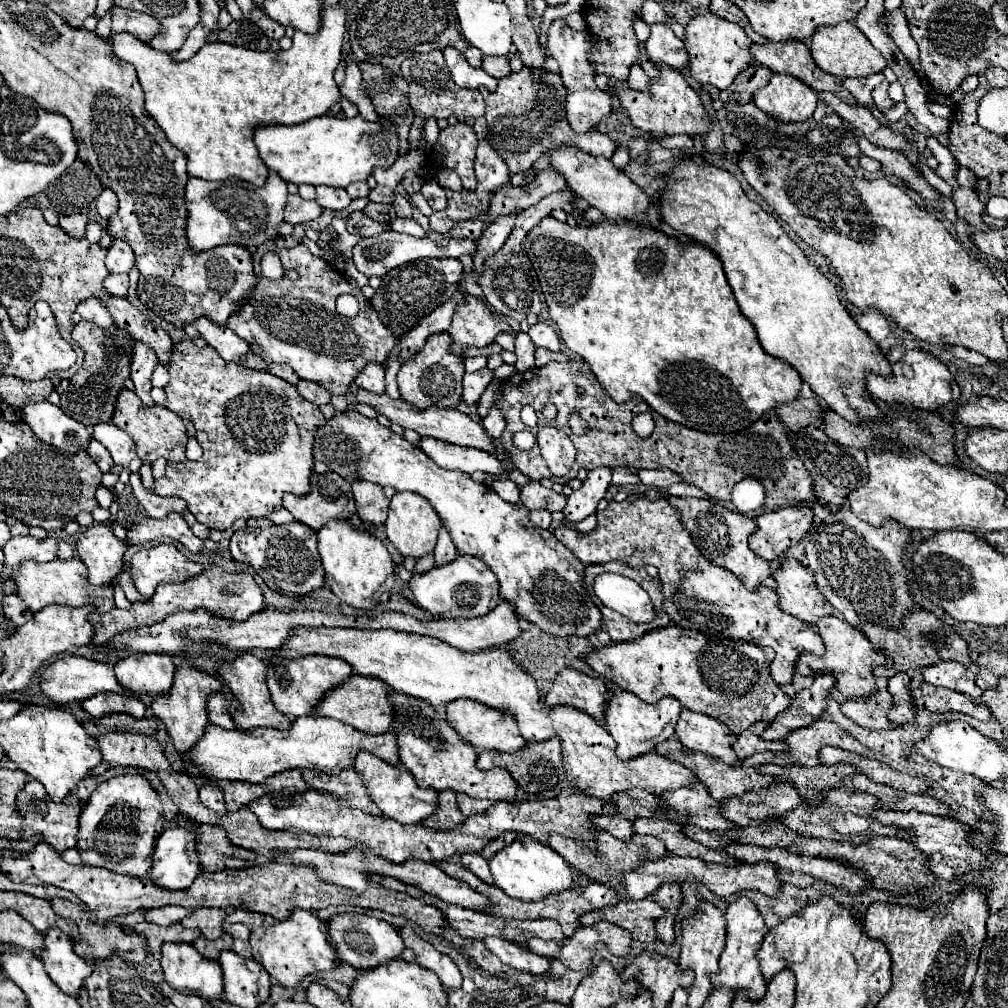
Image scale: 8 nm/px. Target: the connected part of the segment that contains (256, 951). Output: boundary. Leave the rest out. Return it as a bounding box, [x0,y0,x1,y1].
[250,909,338,989]

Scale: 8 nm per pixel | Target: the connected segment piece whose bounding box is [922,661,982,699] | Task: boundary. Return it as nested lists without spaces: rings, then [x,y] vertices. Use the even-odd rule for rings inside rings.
[[[956,661],[950,663],[936,663],[922,671],[924,681],[936,687],[946,687],[952,691],[958,691],[970,699],[978,699],[982,695],[982,689],[976,689],[976,683],[968,679],[968,669]]]

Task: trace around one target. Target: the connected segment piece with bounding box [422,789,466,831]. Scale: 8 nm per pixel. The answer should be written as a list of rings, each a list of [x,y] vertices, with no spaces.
[[[450,789],[440,793],[440,805],[436,809],[436,813],[432,817],[428,817],[422,825],[428,829],[444,829],[450,831],[458,825],[462,825],[466,821],[464,815],[460,815],[460,811],[456,809],[456,793],[452,793]]]

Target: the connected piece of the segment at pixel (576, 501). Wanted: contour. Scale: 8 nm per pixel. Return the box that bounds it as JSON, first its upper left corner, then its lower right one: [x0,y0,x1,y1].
[562,467,612,523]

